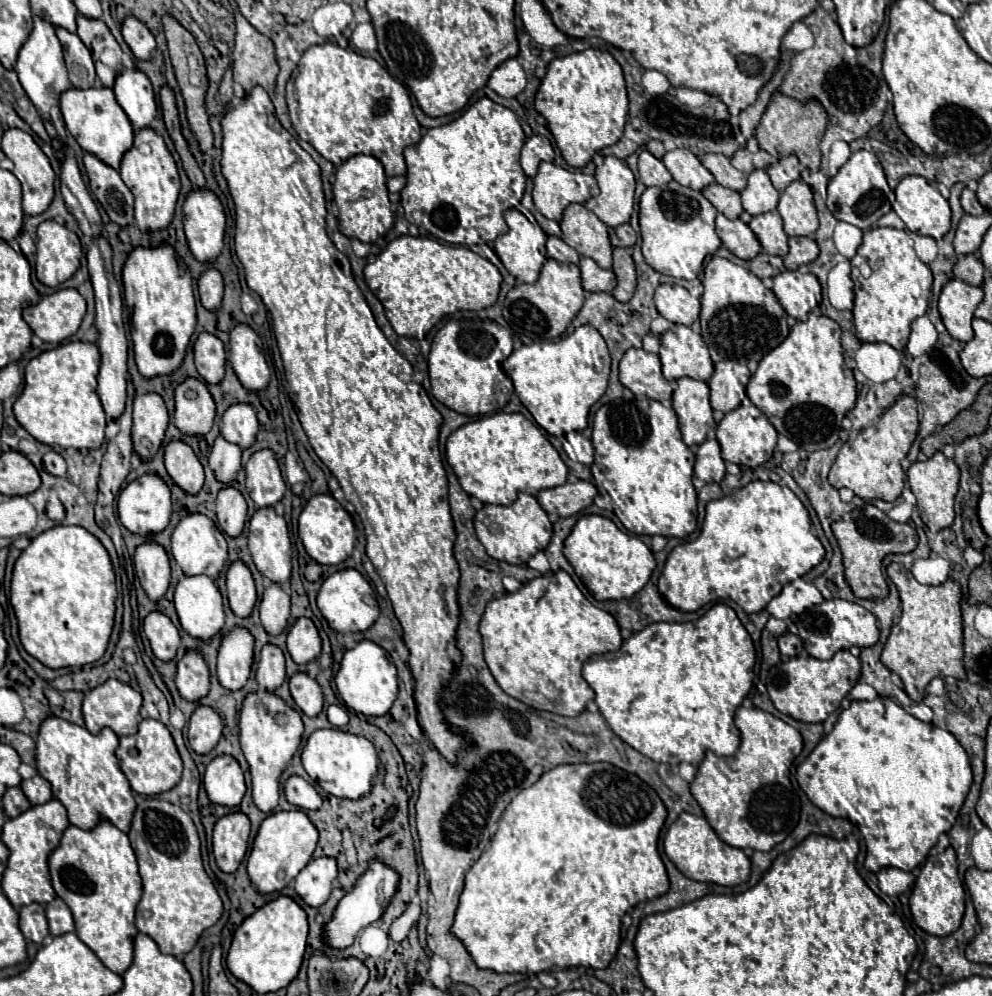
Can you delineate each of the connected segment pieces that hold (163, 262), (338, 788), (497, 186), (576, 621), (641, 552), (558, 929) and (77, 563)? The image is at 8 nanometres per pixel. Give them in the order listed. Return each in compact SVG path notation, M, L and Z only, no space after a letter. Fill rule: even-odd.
M172 246L136 248L122 272L124 298L132 308L132 342L134 360L140 376L156 378L168 376L182 366L186 348L196 328L196 300L188 268L180 268Z
M336 728L330 730L316 730L304 750L302 750L302 766L308 772L308 776L328 794L338 796L338 798L348 798L348 800L358 800L368 796L374 776L378 774L378 754L376 748L370 740L342 732Z
M490 98L476 100L460 118L450 124L430 128L416 146L404 150L406 186L400 192L404 216L410 224L424 228L428 234L450 244L486 244L508 232L504 210L518 206L524 194L526 176L520 168L520 150L524 146L524 132L512 110L494 104Z
M564 570L532 578L530 582L522 584L520 590L490 600L480 620L480 634L484 660L498 686L508 696L524 702L530 708L554 712L560 716L578 716L586 708L588 700L594 698L594 690L582 678L582 664L590 656L614 652L622 644L616 620L608 612L590 604Z
M584 514L564 540L564 556L596 600L622 600L634 596L652 576L656 560L652 550L632 534L622 532L612 520Z
M594 762L594 764L562 764L554 770L542 774L542 778L518 792L518 796L508 804L502 818L498 820L498 830L492 836L488 848L482 852L482 856L472 864L472 868L466 874L464 890L460 894L458 910L454 924L450 932L464 944L466 952L472 956L474 964L482 970L494 970L494 972L520 972L520 974L540 974L546 970L556 968L606 968L610 960L616 956L618 944L620 944L620 922L622 916L636 906L636 902L652 900L668 890L668 874L662 864L662 858L658 854L658 836L662 830L662 824L666 820L666 808L658 794L646 786L638 776L628 774L616 766L610 766L606 762Z
M54 526L36 536L20 554L12 570L10 604L18 620L18 636L24 650L48 668L84 666L102 658L114 624L116 584L106 548L80 526Z

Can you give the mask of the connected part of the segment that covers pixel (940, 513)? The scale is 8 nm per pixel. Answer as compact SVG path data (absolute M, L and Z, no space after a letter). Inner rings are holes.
M936 452L932 458L924 462L914 462L906 474L910 490L918 500L922 522L930 528L930 532L948 528L954 522L954 496L958 492L958 480L960 480L960 470L954 464L954 460L946 458L942 452Z

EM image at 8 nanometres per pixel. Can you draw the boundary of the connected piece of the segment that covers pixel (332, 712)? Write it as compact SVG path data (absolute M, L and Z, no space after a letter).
M336 704L328 706L326 714L328 714L330 724L332 724L332 726L336 726L336 728L342 728L342 726L346 726L346 724L348 724L348 712L346 712L344 708L336 706Z

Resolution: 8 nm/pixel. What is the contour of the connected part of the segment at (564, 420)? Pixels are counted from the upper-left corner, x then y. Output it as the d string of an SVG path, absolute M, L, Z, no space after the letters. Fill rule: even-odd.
M584 324L564 338L536 341L514 350L502 368L514 382L520 402L534 420L548 434L562 436L586 428L590 406L600 400L608 386L610 354L600 332L594 326Z

